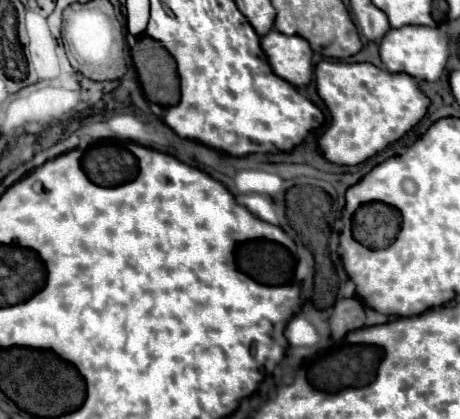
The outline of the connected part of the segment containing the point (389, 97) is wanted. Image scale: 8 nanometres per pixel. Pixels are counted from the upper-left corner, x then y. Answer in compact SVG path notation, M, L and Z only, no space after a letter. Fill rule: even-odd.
M324 60L316 66L316 90L332 118L330 128L318 140L318 150L328 162L342 166L360 164L384 150L390 142L402 138L422 120L430 104L412 76L388 74L372 64Z

